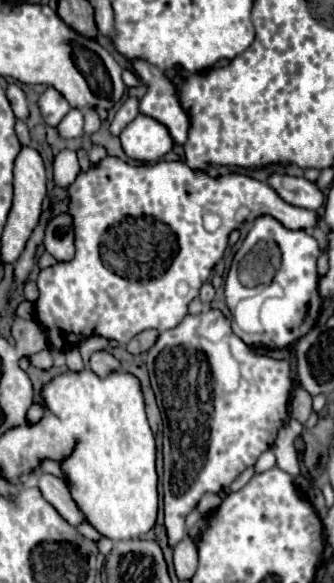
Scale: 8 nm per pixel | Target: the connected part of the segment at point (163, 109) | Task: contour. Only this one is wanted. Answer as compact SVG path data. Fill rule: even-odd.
M136 58L132 60L134 74L148 86L146 96L140 100L140 114L150 116L164 124L174 140L174 144L186 144L188 134L188 116L180 108L174 84L164 76L162 70L152 66L150 62Z

